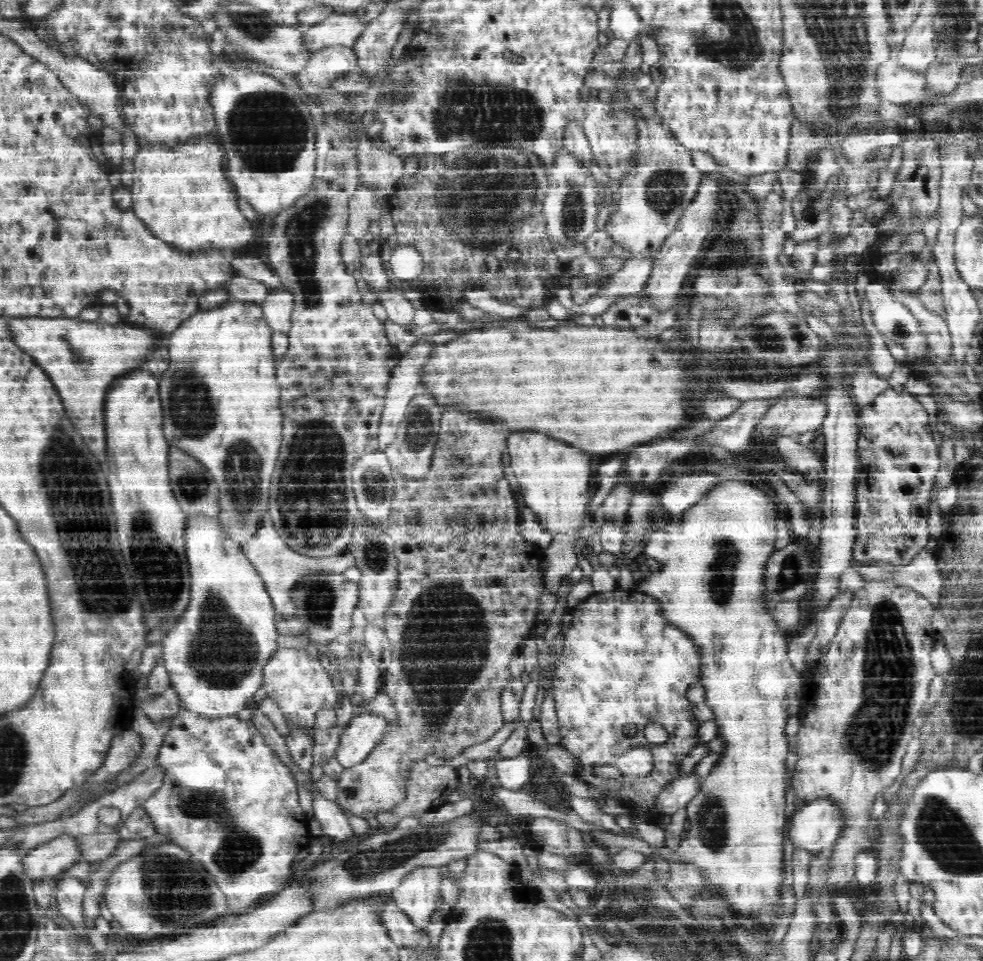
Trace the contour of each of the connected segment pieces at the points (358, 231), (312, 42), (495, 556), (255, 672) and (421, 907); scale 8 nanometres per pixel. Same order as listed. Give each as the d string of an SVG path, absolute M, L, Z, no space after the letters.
M358 186L348 200L346 232L360 243L364 243L368 224L378 221L381 216L380 206L378 206L376 198L382 197L374 189Z
M334 12L322 22L302 26L300 45L309 53L332 44L352 46L364 30L365 23L358 14Z
M446 410L439 424L440 442L436 443L436 450L433 452L434 462L432 470L424 480L408 480L400 474L394 474L396 478L396 496L392 500L392 514L386 526L386 532L396 538L396 558L398 558L398 568L400 568L400 590L396 592L396 600L392 604L392 614L388 614L386 622L386 632L394 650L394 660L396 664L390 666L388 670L382 672L381 689L388 698L392 699L396 710L396 724L387 722L385 730L380 734L380 740L372 750L368 752L366 758L354 766L344 768L338 776L338 794L335 799L344 811L344 814L356 816L356 818L378 818L379 814L395 808L404 800L410 782L411 770L418 761L424 761L426 756L434 756L445 760L454 758L460 754L464 748L472 744L484 743L486 738L490 738L504 724L505 717L503 711L503 690L511 681L510 661L512 656L522 649L520 646L531 638L532 628L538 622L540 614L540 600L544 596L544 582L540 563L544 558L545 549L536 544L530 544L518 534L518 508L514 494L508 486L508 480L504 476L503 454L507 453L507 438L504 430L496 430L496 426L484 426L484 422L472 422L472 418L464 418L464 414L456 414L456 410Z
M189 517L185 547L191 574L191 602L184 615L164 636L162 636L162 661L168 673L170 686L176 690L180 700L180 710L172 718L164 718L160 722L151 722L143 717L141 710L132 713L130 730L138 731L143 738L143 749L140 756L123 770L110 783L112 787L124 786L134 780L142 770L157 764L156 754L159 754L164 737L172 728L172 723L179 714L198 714L202 718L226 718L237 715L254 694L263 686L264 667L272 660L278 649L278 628L276 628L276 610L266 592L266 586L254 566L248 562L240 546L236 546L224 536L218 527L216 517Z
M438 867L422 868L406 875L390 892L398 908L422 935L427 936L426 928L432 924L432 914L436 912L438 900L442 897L440 880L442 875Z

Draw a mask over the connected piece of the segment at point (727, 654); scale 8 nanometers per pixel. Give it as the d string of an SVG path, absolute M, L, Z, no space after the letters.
M724 480L720 486L712 488L712 492L708 492L702 500L699 500L692 508L688 509L683 516L682 522L676 526L668 526L666 530L660 530L660 534L653 534L650 540L645 544L642 557L654 558L664 564L664 570L660 574L650 576L644 584L639 586L639 591L650 594L660 603L664 604L664 612L670 618L672 624L686 628L692 638L702 646L702 656L704 656L704 669L701 670L704 674L702 682L706 684L705 700L709 703L715 713L715 721L719 727L719 735L725 739L726 748L725 756L716 766L715 769L703 780L702 790L686 805L684 809L687 815L687 830L686 838L680 841L677 847L661 848L658 853L662 860L669 863L691 864L694 868L700 870L700 874L708 880L708 884L712 884L716 888L721 898L728 902L728 906L732 910L736 910L738 914L747 916L751 928L757 929L760 933L772 934L775 929L776 922L782 918L784 912L784 894L782 894L782 882L784 882L784 842L787 841L787 824L789 817L786 816L786 795L785 795L785 759L787 757L788 743L786 743L785 725L789 715L798 714L803 703L805 702L802 696L802 679L798 671L796 671L789 658L787 657L787 634L783 634L774 625L772 618L765 612L761 593L763 590L762 568L766 558L774 550L773 543L776 535L776 514L772 508L772 502L760 492L760 490L752 490L750 484L746 482L738 482L738 480Z

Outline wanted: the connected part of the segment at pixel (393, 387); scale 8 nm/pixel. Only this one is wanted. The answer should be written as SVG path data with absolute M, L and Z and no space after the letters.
M420 342L402 357L392 373L392 384L388 386L385 405L378 428L378 446L386 450L388 444L396 438L400 422L404 420L406 408L416 398L416 366L424 362L424 354L428 354L430 344Z

